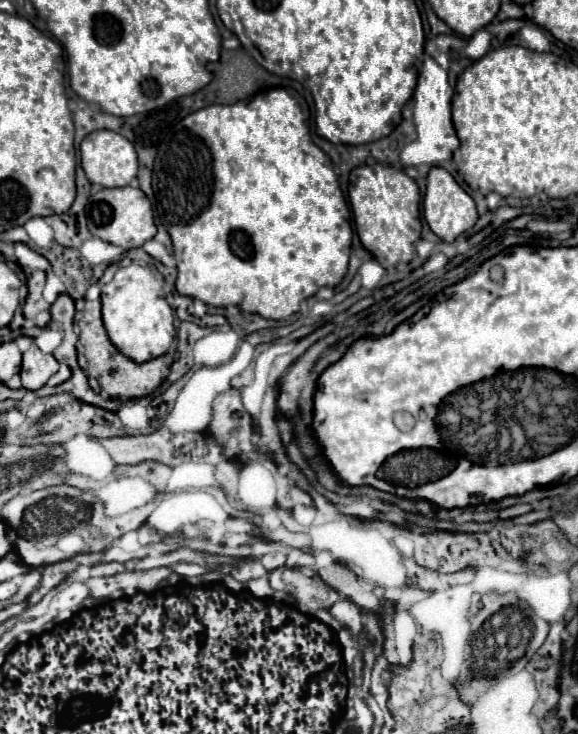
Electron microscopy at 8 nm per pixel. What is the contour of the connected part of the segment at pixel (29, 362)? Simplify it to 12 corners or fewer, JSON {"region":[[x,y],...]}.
{"region":[[37,345],[23,353],[21,383],[41,389],[59,369]]}

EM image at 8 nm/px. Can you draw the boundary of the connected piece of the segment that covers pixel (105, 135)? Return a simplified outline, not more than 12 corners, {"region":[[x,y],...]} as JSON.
{"region":[[115,131],[81,141],[81,165],[99,187],[127,187],[135,147]]}

